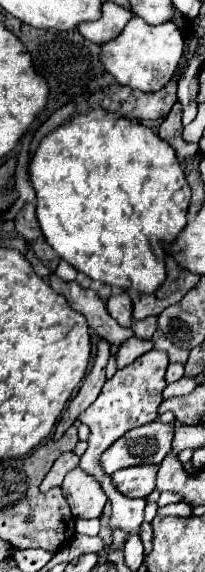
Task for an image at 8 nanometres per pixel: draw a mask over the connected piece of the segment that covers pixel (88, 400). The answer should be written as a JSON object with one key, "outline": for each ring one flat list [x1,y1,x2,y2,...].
{"outline":[[101,340,97,348,99,348,99,352,97,352,97,358,95,358,95,366,85,376,77,396,69,402,67,410,61,414,61,420,59,420,55,434,53,434,53,440,59,440,65,434,65,430,79,418,79,414,95,402,95,398,99,396,99,392,105,384,105,364,107,364,107,358,109,358,111,352,109,352,109,344,105,340]]}

